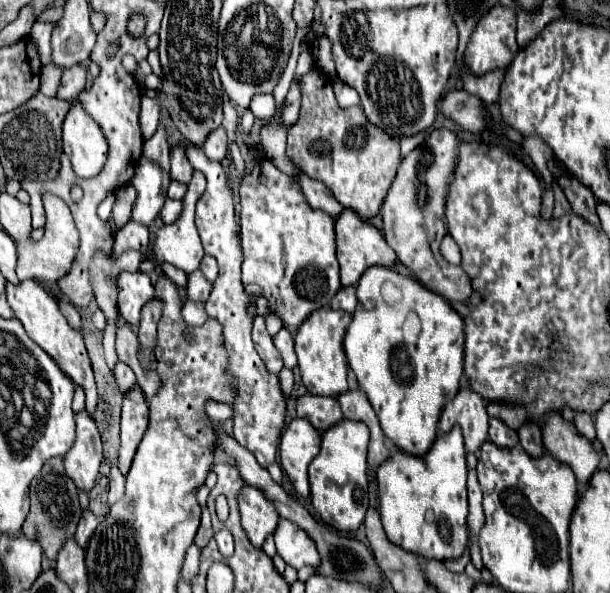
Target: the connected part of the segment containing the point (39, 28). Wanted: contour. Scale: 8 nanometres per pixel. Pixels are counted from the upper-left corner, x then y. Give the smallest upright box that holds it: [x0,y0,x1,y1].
[30,22,54,66]

